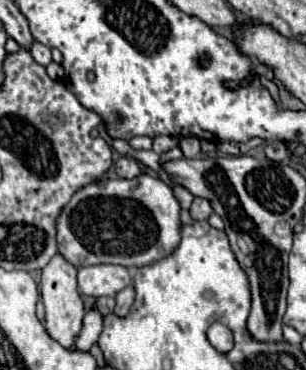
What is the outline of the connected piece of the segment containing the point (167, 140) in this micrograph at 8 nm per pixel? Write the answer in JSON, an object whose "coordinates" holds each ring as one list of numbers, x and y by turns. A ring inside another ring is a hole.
{"coordinates":[[156,136,152,150,156,154,164,154,164,152,172,150,176,144,178,144,178,138,174,138,174,136]]}

